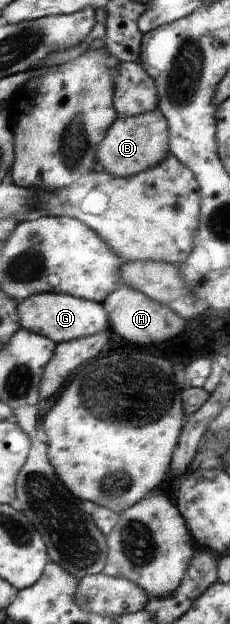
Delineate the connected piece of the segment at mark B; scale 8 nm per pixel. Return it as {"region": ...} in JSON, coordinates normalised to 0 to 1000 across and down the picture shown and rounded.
{"region":[[[683,175],[591,188],[509,186],[509,192],[461,213],[457,224],[417,239],[439,272],[491,279],[496,284],[574,284],[643,276],[730,252],[730,204],[717,184]]]}

